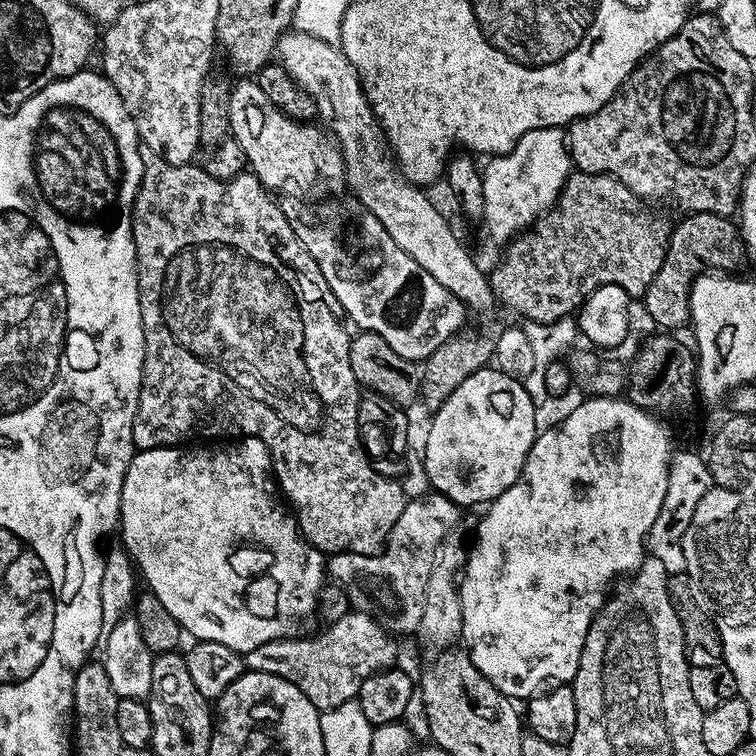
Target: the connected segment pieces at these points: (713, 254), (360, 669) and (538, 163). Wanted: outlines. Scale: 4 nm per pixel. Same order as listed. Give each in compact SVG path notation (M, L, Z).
M694 212L683 218L685 220L677 228L675 225L671 229L662 266L658 274L654 274L654 282L650 282L642 297L646 309L660 330L676 330L672 328L680 328L683 324L685 327L689 323L688 296L692 293L692 282L703 269L700 268L703 264L708 267L705 269L732 274L746 260L744 239L740 237L739 227L729 217Z
M351 610L338 621L329 623L326 629L328 632L314 637L313 640L285 638L258 646L258 650L243 653L245 669L250 672L274 674L278 678L286 678L286 682L294 682L294 686L298 686L298 690L302 690L302 694L306 694L306 698L310 698L316 708L321 712L329 712L334 710L334 706L342 706L342 702L354 700L366 678L385 672L397 663L396 644L392 641L395 639L367 612Z
M563 127L530 130L510 151L497 156L482 168L484 177L484 214L482 223L500 243L507 245L521 232L532 227L555 204L572 175L574 165L568 155Z

